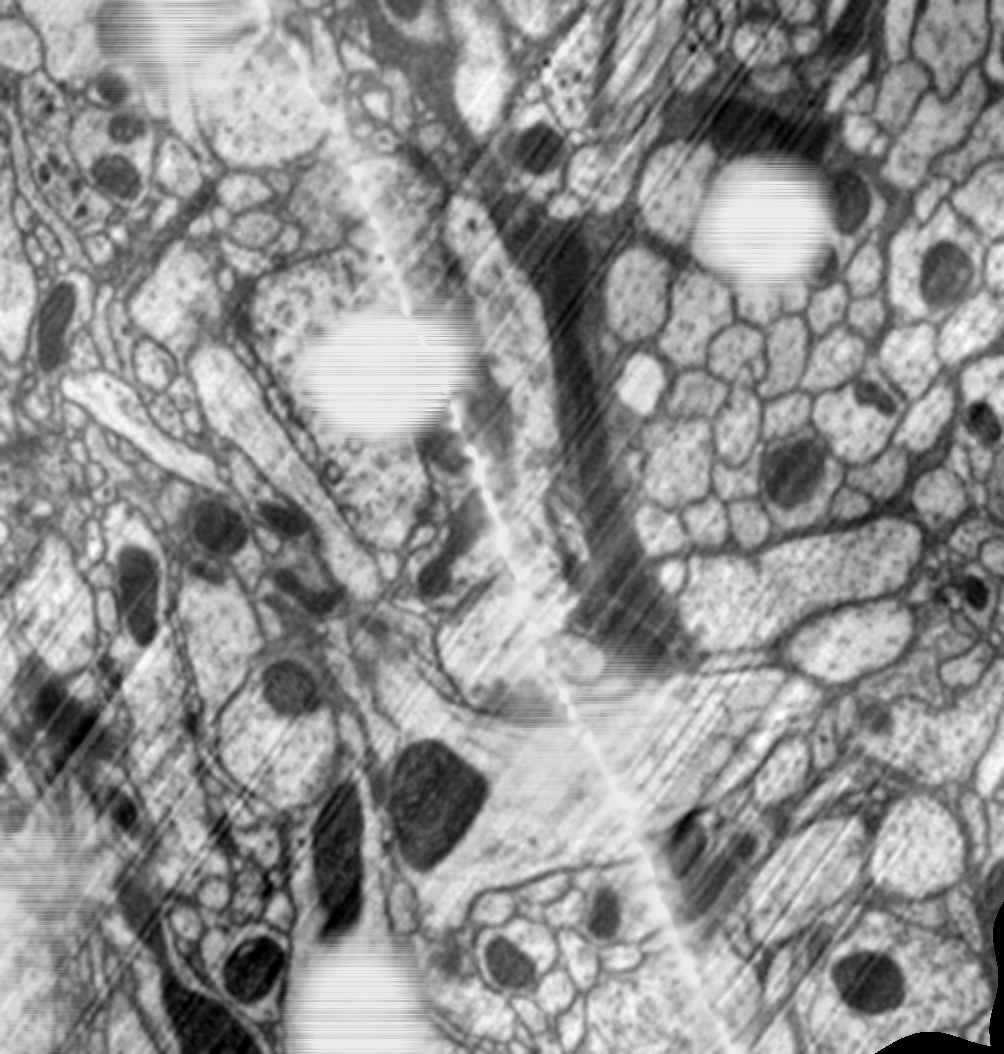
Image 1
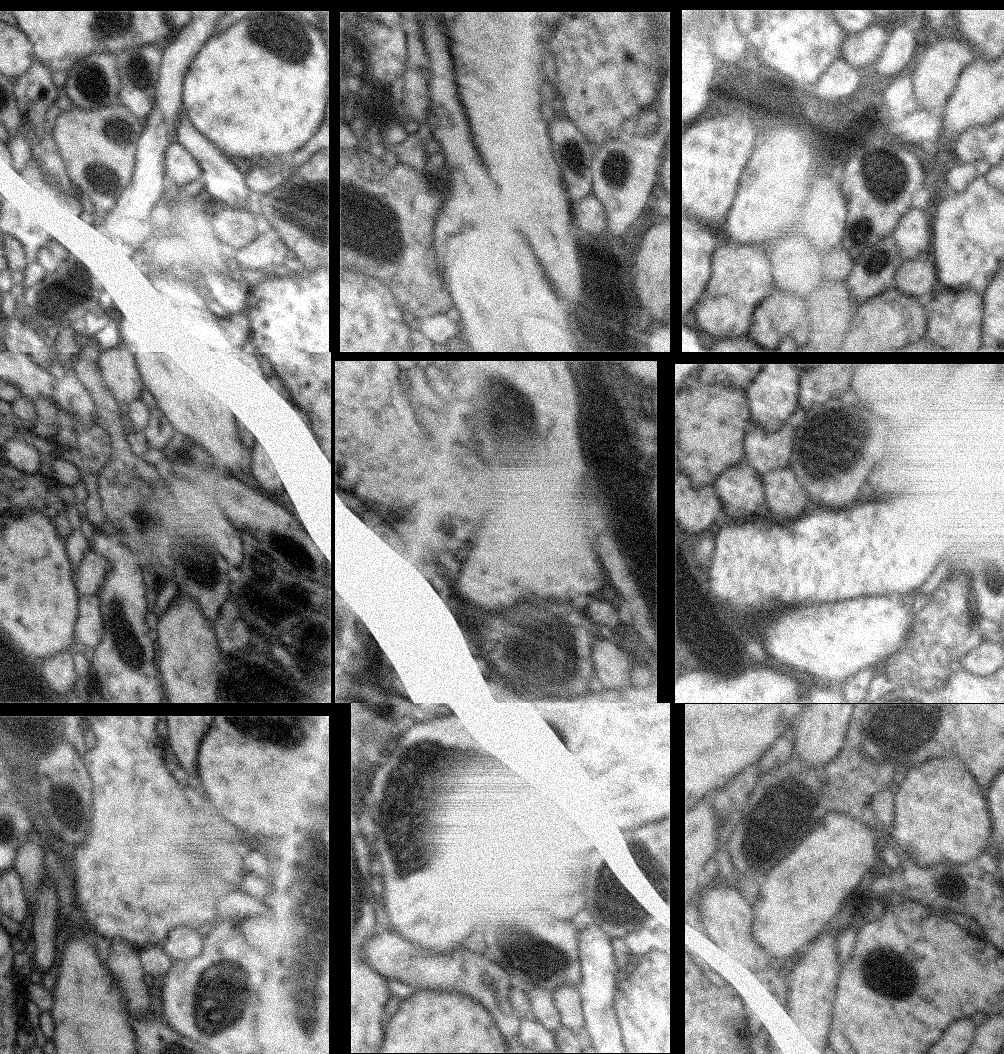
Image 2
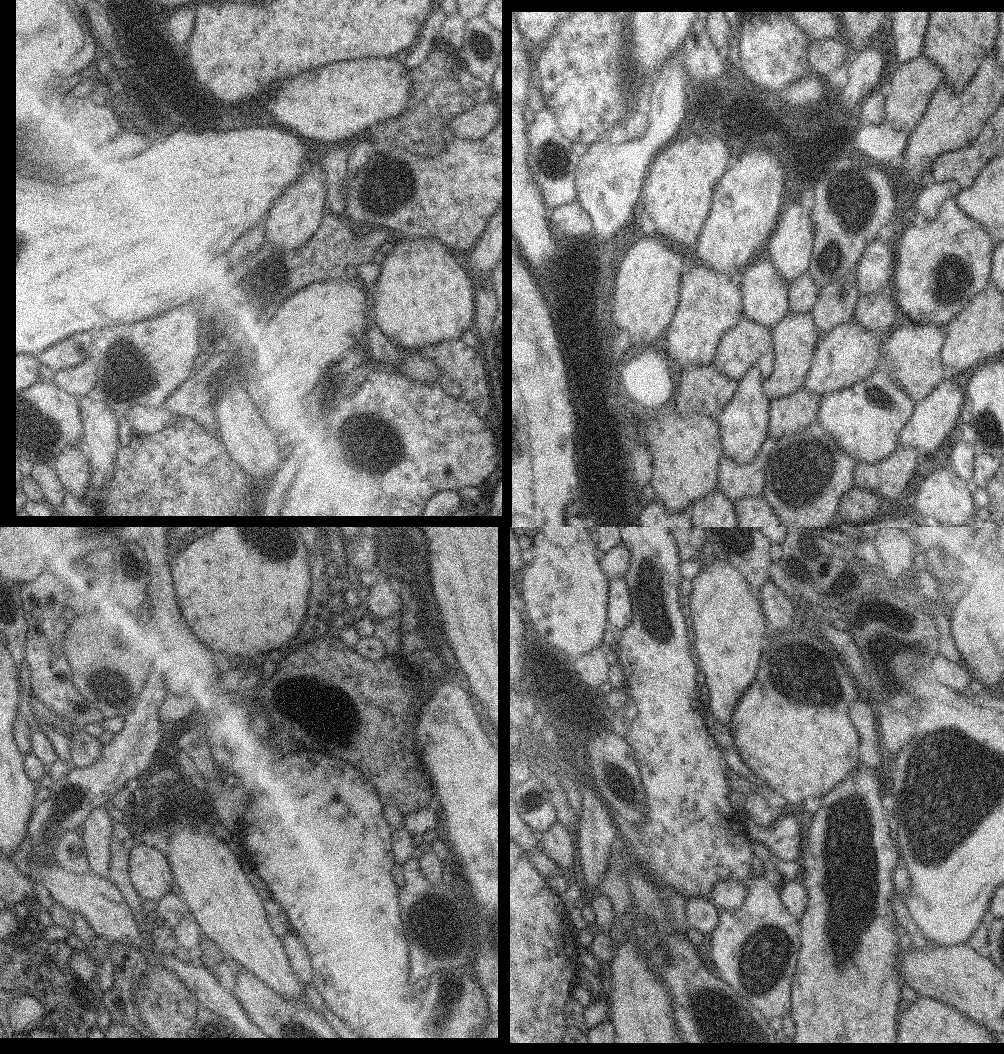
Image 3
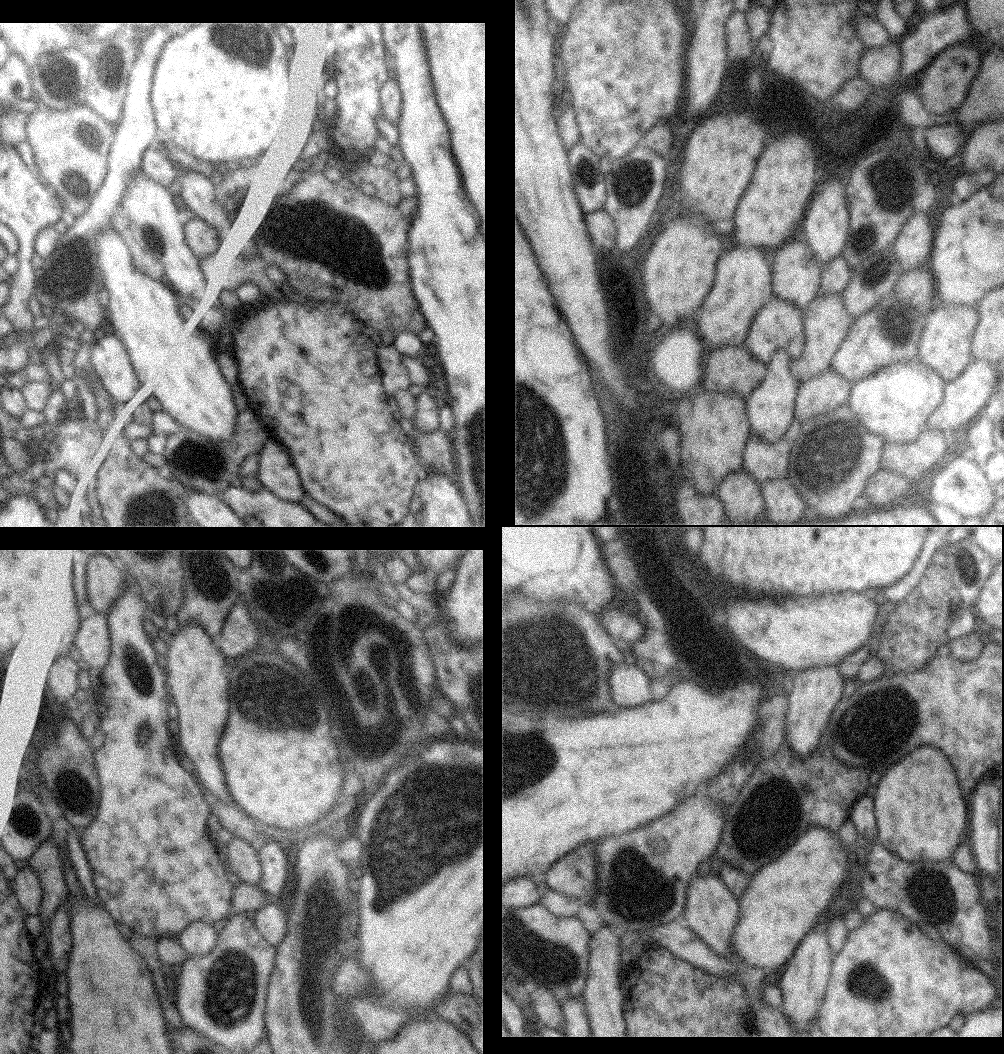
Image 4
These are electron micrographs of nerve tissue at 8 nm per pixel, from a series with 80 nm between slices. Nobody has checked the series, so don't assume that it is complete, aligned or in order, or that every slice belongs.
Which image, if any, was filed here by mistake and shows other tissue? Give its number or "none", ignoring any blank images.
none

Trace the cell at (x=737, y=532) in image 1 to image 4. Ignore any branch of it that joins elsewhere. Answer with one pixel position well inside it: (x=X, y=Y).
(x=786, y=508)

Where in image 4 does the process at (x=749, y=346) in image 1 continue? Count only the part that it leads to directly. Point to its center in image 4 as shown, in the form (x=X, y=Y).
(x=780, y=326)

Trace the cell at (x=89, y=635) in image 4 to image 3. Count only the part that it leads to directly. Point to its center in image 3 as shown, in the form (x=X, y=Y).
(x=621, y=614)

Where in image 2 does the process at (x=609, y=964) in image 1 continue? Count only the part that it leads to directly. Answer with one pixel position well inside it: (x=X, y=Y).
(x=641, y=942)

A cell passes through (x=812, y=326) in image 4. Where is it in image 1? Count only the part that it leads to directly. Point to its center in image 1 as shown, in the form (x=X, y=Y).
(x=790, y=340)

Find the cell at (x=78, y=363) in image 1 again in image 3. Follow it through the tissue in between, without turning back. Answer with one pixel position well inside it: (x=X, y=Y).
(x=72, y=855)

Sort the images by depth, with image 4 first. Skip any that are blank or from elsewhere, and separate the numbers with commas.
4, 2, 3, 1

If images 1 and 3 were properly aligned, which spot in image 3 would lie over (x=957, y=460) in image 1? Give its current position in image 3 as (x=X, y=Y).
(x=962, y=470)

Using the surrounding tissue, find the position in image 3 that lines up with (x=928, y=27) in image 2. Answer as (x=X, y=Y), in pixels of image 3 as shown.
(x=904, y=38)

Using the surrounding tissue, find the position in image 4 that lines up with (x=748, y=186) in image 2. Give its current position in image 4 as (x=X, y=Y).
(x=750, y=201)

